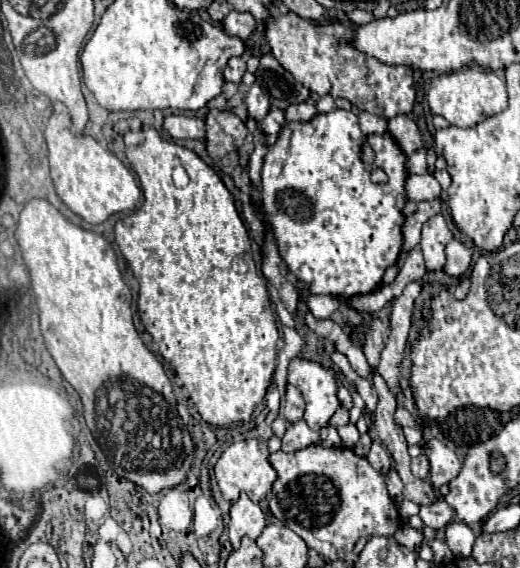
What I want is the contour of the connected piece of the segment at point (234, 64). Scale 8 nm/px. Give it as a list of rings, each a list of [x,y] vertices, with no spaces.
[[[230,58],[228,60],[228,66],[224,70],[224,78],[228,82],[234,82],[234,84],[240,84],[242,82],[242,76],[246,72],[246,58]]]

